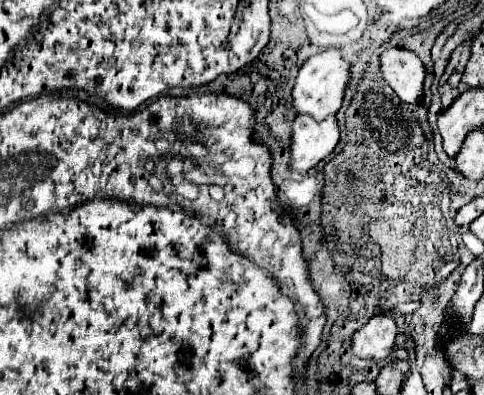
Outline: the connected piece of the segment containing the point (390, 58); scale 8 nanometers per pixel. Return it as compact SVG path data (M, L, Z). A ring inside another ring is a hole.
M389 48L381 54L381 74L385 82L395 90L401 102L417 104L423 96L423 82L425 82L425 66L405 48Z

